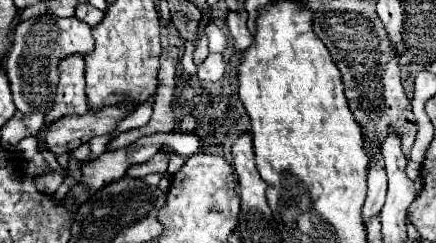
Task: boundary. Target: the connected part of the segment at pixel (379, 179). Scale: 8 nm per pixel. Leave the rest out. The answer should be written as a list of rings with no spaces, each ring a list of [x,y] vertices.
[[[378,152],[376,158],[370,162],[370,172],[368,172],[368,196],[362,208],[364,224],[368,224],[372,216],[380,214],[384,198],[386,198],[386,172],[384,172],[382,154]]]

